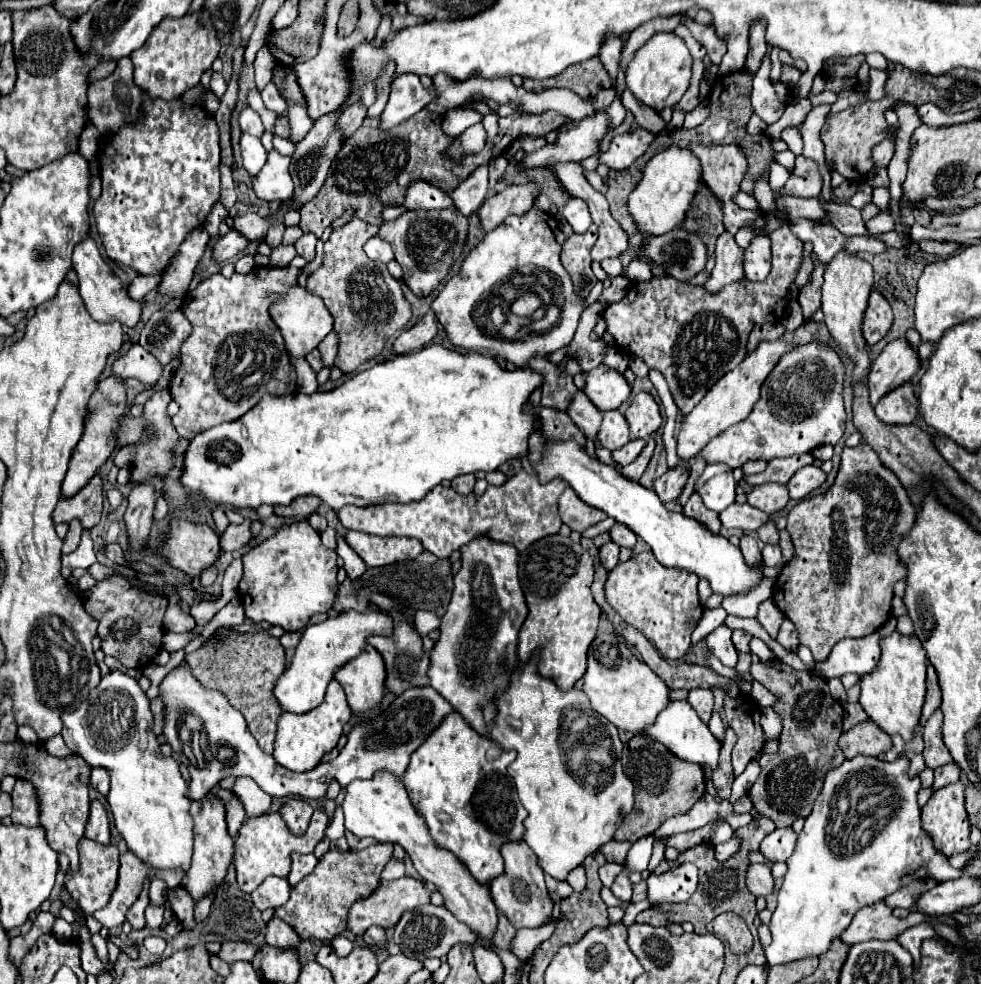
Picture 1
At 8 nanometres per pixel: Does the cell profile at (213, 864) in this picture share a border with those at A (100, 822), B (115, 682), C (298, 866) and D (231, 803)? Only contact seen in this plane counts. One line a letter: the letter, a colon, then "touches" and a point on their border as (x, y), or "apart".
A: apart
B: touches (193, 838)
C: apart
D: touches (225, 814)

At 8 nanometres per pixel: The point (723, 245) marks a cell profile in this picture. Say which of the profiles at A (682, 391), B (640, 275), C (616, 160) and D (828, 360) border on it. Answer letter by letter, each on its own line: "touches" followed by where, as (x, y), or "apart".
A: touches (721, 289)
B: apart
C: apart
D: apart

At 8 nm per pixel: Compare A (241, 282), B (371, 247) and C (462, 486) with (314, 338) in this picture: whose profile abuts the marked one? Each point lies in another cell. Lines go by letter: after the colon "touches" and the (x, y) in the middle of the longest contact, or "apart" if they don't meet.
A: touches (278, 326)
B: apart
C: apart

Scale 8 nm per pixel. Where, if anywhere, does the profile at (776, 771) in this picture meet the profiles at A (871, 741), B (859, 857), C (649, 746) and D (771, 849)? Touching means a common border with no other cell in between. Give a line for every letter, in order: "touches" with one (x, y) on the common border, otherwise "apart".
A: touches (839, 746)
B: touches (822, 786)
C: apart
D: touches (783, 827)

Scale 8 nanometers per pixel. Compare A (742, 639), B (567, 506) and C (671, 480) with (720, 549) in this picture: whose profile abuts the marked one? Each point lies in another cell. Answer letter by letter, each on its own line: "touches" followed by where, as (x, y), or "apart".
A: apart
B: touches (586, 502)
C: touches (659, 497)

